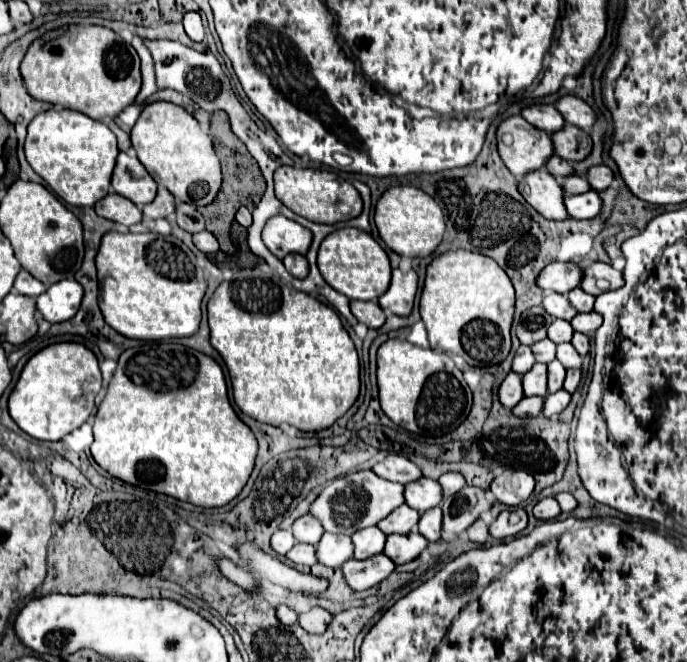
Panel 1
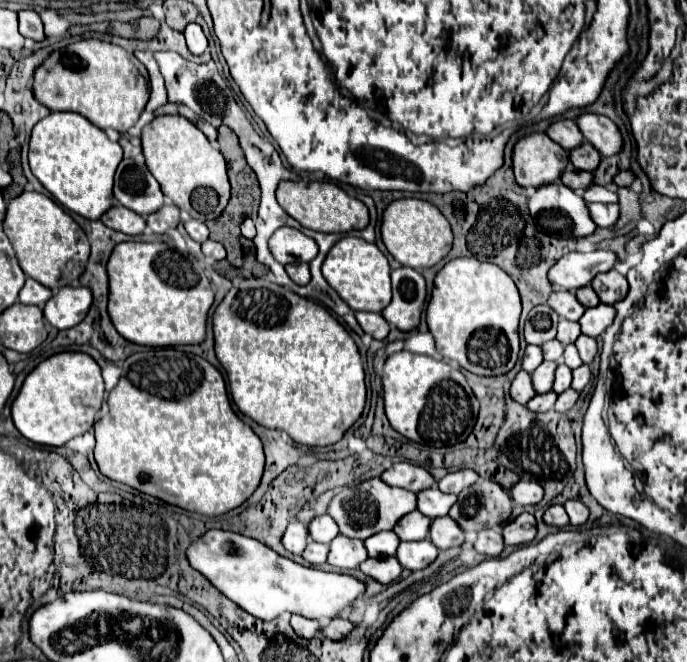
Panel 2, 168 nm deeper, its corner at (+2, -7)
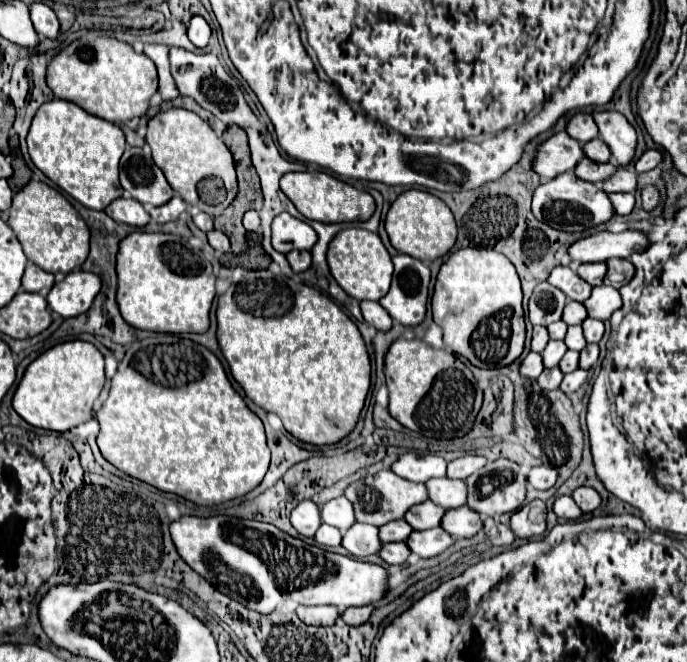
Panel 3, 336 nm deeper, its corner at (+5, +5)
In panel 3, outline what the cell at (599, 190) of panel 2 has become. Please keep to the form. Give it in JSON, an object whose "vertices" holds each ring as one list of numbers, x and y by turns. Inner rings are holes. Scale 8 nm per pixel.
{"vertices":[[616,170,608,180,600,182,604,192,634,192,636,190,636,172,634,170]]}

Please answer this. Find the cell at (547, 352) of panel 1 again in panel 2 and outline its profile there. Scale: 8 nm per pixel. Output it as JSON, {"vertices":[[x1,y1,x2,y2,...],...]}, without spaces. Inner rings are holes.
{"vertices":[[551,340,551,342,545,342,543,344,543,354,545,354,545,360,561,360,563,356,563,344,559,340]]}

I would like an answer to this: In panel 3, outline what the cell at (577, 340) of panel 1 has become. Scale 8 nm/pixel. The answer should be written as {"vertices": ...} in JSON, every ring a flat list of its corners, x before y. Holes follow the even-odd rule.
{"vertices":[[586,318,584,324,582,324,582,330,584,330,586,342,588,344,596,344,596,342,600,342,600,338,604,334,604,322,594,320,594,318]]}

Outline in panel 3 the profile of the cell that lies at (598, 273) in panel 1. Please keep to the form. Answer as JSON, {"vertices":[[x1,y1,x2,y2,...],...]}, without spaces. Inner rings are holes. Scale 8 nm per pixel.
{"vertices":[[612,258,606,262,608,272,604,276,604,284,614,286,614,288,622,288,624,284,628,284,634,276,634,266,630,260,622,260,622,258]]}

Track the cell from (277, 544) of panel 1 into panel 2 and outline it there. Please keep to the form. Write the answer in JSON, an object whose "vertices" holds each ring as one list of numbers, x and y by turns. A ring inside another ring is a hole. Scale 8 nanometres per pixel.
{"vertices":[[293,520,287,530,285,530,285,536,283,536,283,546,293,552,293,554,301,554,307,546,307,540,309,540,309,532,307,532,307,524,299,522,299,520]]}

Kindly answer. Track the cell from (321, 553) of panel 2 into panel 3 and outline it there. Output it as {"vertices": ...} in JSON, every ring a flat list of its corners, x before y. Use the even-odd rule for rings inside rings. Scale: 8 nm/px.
{"vertices":[[322,524,314,536,314,540,324,546,324,548,334,548,334,546,340,546,340,530,334,528,334,526,328,526,328,524]]}

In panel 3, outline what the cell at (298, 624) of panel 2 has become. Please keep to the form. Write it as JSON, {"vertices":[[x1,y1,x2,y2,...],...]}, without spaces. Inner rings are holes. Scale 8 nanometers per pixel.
{"vertices":[[300,606,298,618,310,626,332,626,340,618,340,612,334,606]]}

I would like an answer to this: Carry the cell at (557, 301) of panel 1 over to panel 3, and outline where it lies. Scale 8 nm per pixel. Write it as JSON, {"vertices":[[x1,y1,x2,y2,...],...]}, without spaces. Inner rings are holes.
{"vertices":[[556,266,552,270,548,284,560,288,570,300,576,300,576,302,584,302,592,292,592,286,588,286,584,280,580,280,580,276,576,272,572,272,570,268,564,268,564,266]]}

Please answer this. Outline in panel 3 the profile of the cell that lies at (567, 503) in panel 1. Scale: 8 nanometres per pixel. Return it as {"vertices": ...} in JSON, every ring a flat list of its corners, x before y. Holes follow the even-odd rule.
{"vertices":[[576,488,574,492,572,492,572,498,574,498,574,502,578,504,578,508,584,512,584,514,588,514,588,512,592,512,598,504,600,504,600,496,598,496,598,492,594,490,594,488]]}

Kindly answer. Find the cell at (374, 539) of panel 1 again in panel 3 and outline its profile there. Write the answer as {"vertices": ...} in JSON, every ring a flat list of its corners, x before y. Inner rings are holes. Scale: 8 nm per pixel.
{"vertices":[[394,520,394,522,388,522,384,526,378,528,378,536,382,542,402,542,408,538,408,534,412,532,412,528,406,524,406,520]]}

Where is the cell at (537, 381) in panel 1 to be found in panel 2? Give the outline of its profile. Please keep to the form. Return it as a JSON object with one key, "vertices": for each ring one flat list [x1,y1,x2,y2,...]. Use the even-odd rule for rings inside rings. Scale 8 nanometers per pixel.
{"vertices":[[545,360,543,364,539,364,539,368,533,372,533,384,535,384,537,392,547,392,553,388,555,368,557,368,557,362]]}

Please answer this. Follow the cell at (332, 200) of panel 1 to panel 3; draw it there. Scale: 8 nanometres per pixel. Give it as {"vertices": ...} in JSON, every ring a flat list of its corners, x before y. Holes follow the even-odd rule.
{"vertices":[[288,172,280,178,282,192,292,200,302,216,318,222,364,222,374,214,374,198,368,192,360,192,354,186,332,178,326,172]]}

